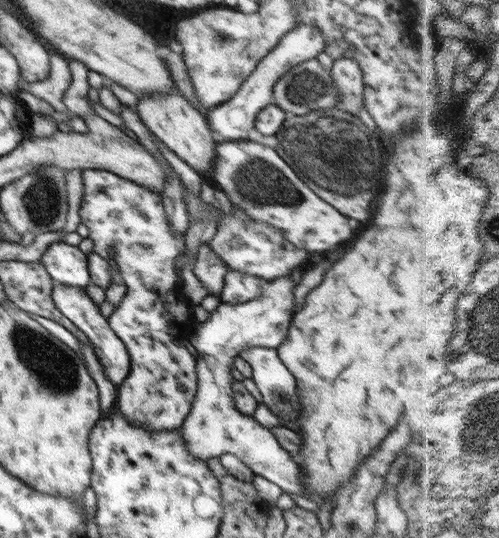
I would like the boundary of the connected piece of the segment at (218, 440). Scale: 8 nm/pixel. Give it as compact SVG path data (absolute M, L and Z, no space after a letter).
M290 277L265 281L261 298L239 305L221 303L207 321L194 329L190 340L199 355L196 359L198 387L180 433L189 454L198 460L207 462L210 458L229 452L249 466L255 475L277 484L284 492L299 494L317 502L319 498L310 498L302 484L300 465L295 457L277 442L271 430L235 409L230 373L233 359L243 350L255 346L277 350L286 341L295 311L293 290L297 286Z

